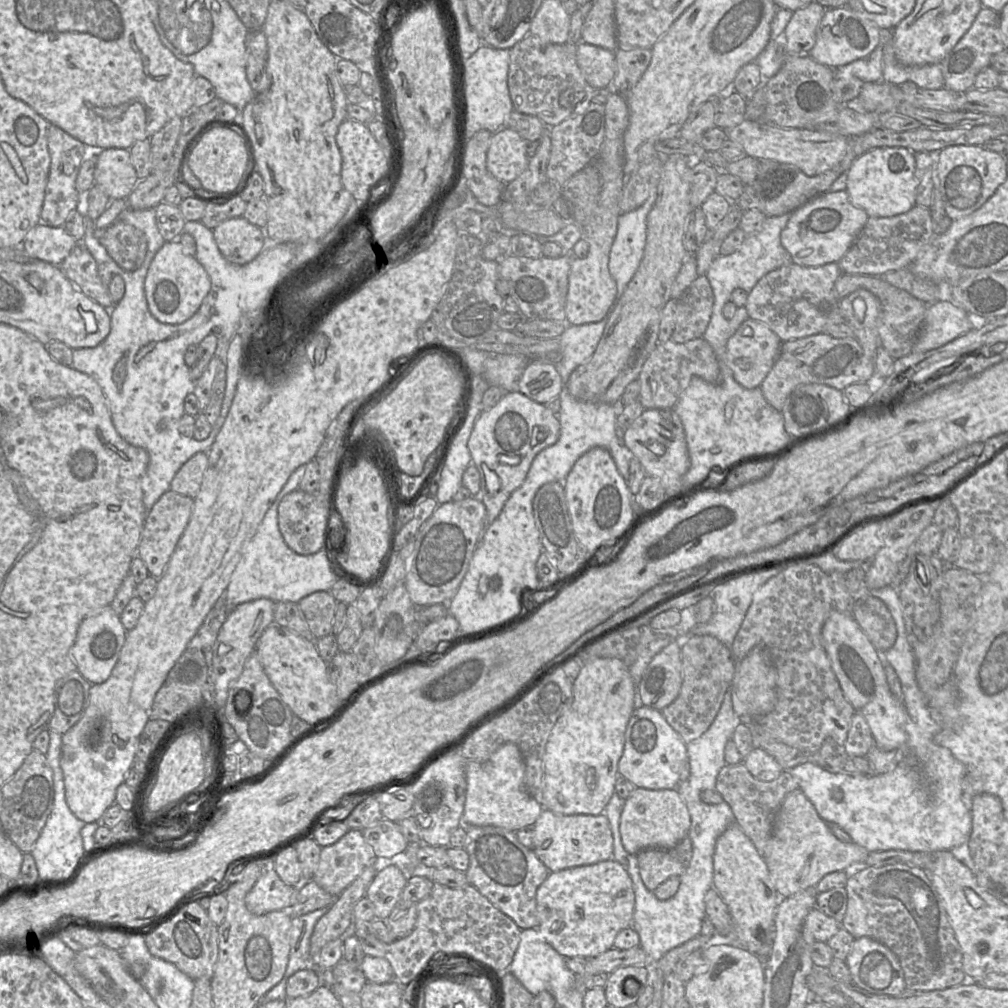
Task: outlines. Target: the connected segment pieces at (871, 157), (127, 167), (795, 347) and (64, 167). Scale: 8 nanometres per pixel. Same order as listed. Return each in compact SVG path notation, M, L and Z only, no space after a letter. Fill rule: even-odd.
M882 147L867 151L856 158L847 171L846 189L853 206L865 211L869 218L893 217L908 212L916 200L917 179L914 175L914 153L903 147Z
M129 149L97 150L94 185L99 185L111 200L126 199L138 184Z
M819 333L782 342L779 356L760 388L767 402L781 412L791 392L802 384L823 384L844 390L856 383L866 383L874 373L874 359L864 353L854 338L834 338Z
M49 124L48 127L48 149L51 164L41 210L41 222L52 227L63 227L66 219L73 211L82 212L81 194L76 189L76 178L90 149L54 124Z

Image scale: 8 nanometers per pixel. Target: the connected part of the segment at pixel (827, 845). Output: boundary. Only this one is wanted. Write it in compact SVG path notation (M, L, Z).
M798 788L790 792L780 806L773 823L772 836L766 844L763 859L781 899L816 887L827 874L844 871L850 865L866 860L870 852L851 842L841 842L818 814L813 803Z

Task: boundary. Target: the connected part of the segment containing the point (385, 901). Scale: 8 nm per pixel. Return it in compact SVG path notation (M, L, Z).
M389 865L376 873L365 894L375 907L376 919L386 920L390 916L401 899L409 876L396 865Z

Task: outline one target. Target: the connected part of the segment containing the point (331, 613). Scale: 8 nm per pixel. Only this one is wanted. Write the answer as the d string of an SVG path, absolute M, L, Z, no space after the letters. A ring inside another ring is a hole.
M330 591L314 592L298 602L314 640L332 634L337 603Z

